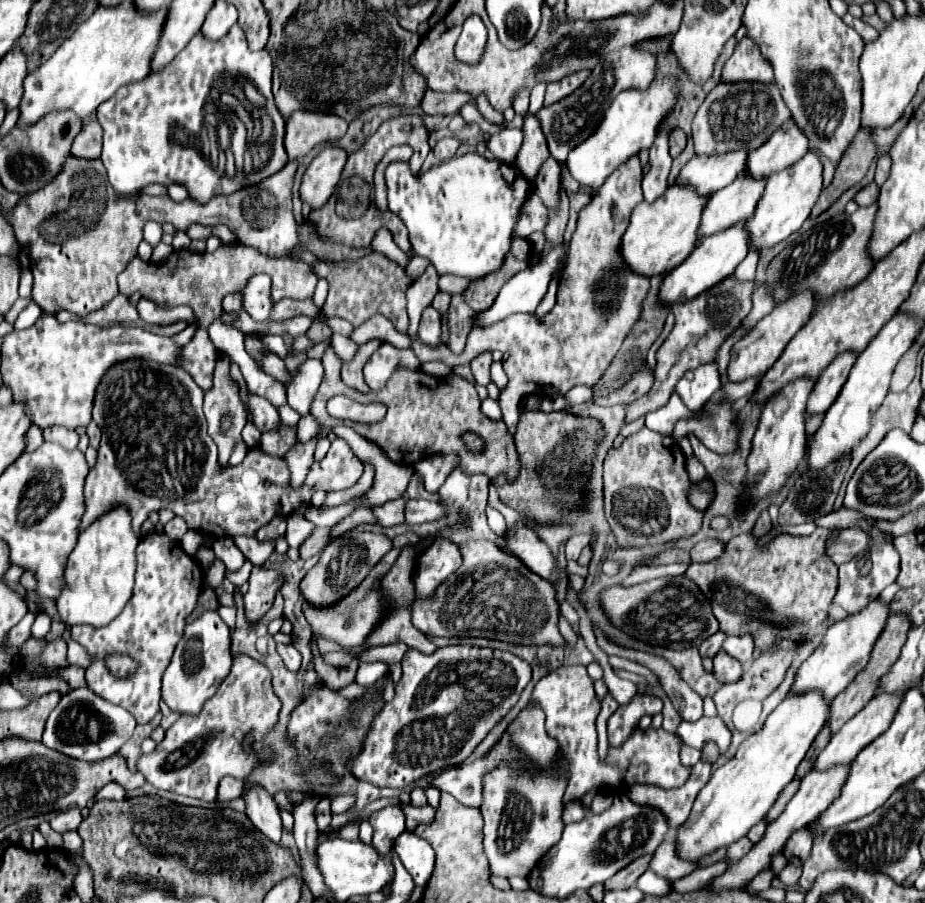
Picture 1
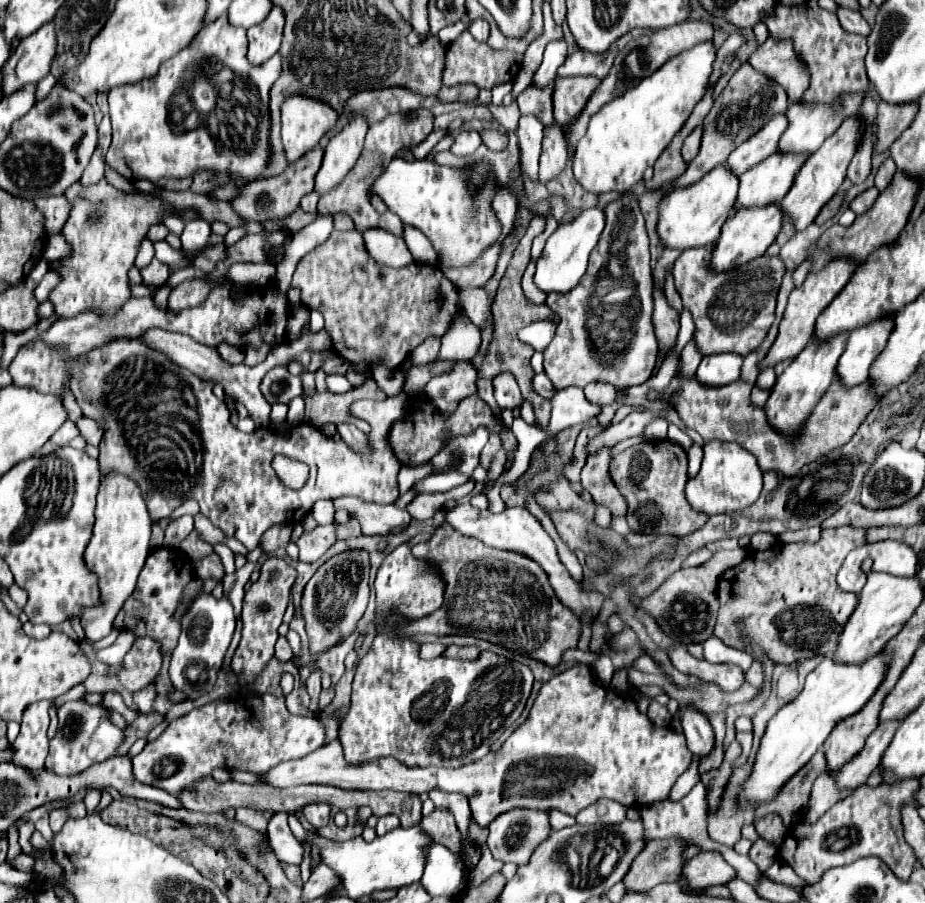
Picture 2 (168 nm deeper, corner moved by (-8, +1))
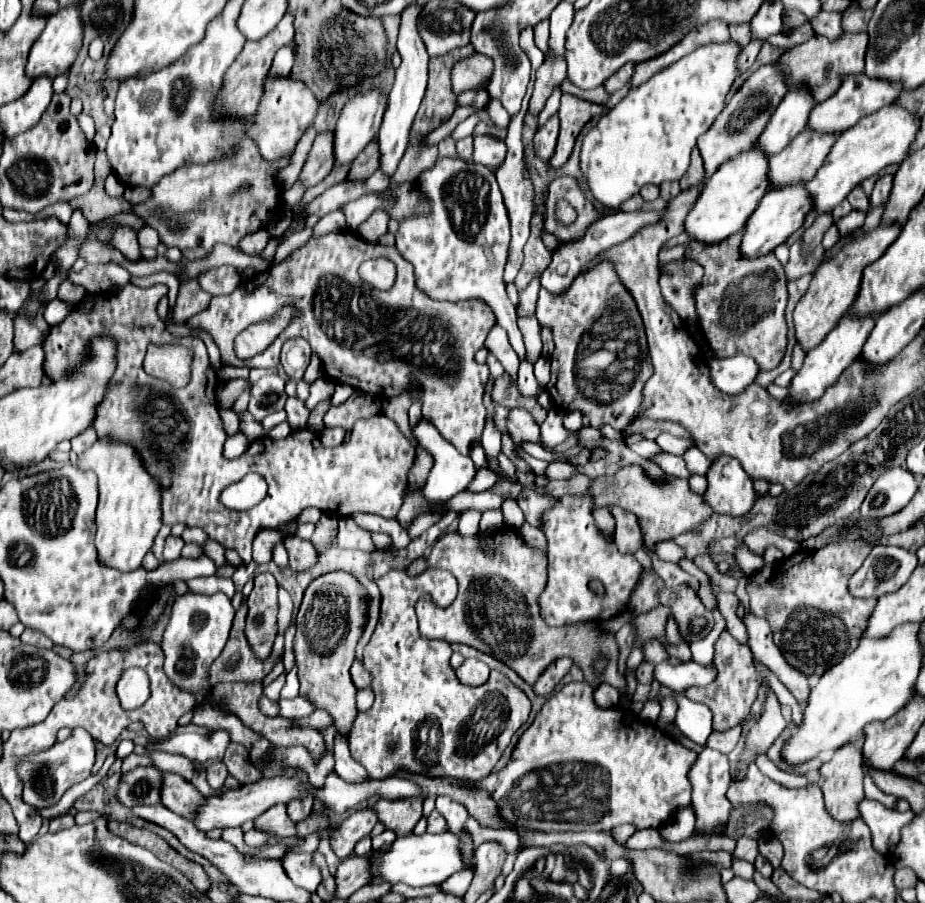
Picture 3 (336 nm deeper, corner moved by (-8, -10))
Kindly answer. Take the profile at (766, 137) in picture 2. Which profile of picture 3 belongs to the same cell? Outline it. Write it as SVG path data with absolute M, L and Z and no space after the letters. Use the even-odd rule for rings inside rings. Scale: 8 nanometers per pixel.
M806 90L788 92L772 114L766 130L760 134L756 146L766 156L782 152L804 130L812 106L812 96Z

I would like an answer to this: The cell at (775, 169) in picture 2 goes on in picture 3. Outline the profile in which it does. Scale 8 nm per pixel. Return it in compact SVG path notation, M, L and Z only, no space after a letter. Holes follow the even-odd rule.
M806 130L800 132L780 154L770 156L770 184L782 188L812 180L834 146L834 140L834 136L810 136Z

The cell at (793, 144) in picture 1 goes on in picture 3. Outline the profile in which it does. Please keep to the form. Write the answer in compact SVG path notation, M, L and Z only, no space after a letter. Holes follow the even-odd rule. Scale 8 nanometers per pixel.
M864 72L848 76L844 80L844 84L836 90L836 94L832 94L828 100L824 100L822 104L816 104L812 108L806 128L816 132L816 134L834 134L834 136L838 136L844 130L848 130L854 124L858 124L858 120L862 116L874 114L880 108L892 104L898 94L900 92L898 92L898 88L894 88L894 84L882 84L882 80L870 80Z

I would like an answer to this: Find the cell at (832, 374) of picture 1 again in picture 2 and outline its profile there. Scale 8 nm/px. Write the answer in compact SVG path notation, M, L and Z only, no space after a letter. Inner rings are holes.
M880 317L866 327L850 331L846 351L842 353L838 363L838 375L842 377L842 385L846 389L856 387L868 379L870 365L874 363L874 357L878 357L878 353L882 353L882 349L886 347L892 329L894 319Z

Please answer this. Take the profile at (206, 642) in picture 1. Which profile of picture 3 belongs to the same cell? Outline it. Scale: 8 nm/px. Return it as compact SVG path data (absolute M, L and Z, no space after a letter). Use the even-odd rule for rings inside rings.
M222 592L212 594L212 596L204 596L204 594L184 594L178 596L174 606L172 606L172 616L168 622L168 628L164 632L164 640L162 640L162 650L164 650L164 672L166 676L184 692L190 692L196 696L196 704L194 708L182 716L182 720L178 722L180 726L188 724L190 718L194 716L196 708L200 708L208 698L210 698L210 676L208 676L208 668L210 664L222 654L228 636L230 636L230 628L232 628L232 620L234 620L234 608L230 604L230 598Z

